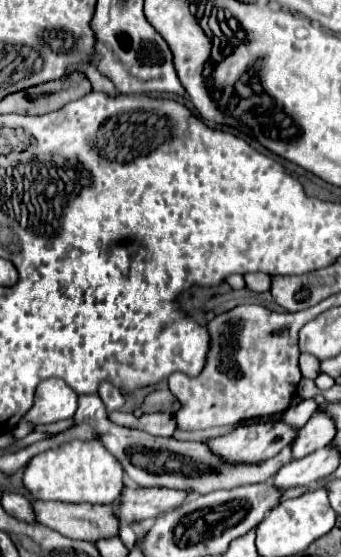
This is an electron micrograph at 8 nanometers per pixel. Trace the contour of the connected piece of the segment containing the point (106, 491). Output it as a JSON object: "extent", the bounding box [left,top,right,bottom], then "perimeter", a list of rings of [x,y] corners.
{"extent":[23,439,123,505],"perimeter":[[[99,439],[69,441],[57,449],[49,449],[29,461],[23,473],[23,487],[31,499],[65,501],[65,503],[99,503],[111,505],[123,489],[123,467],[103,447]]]}

